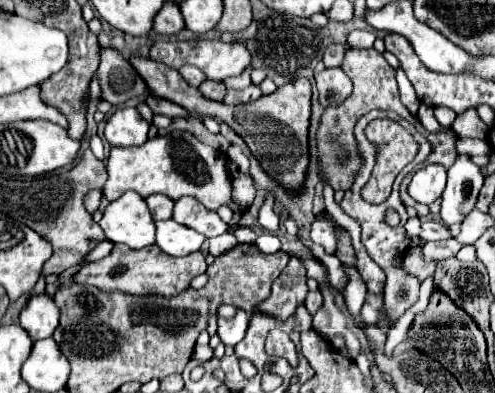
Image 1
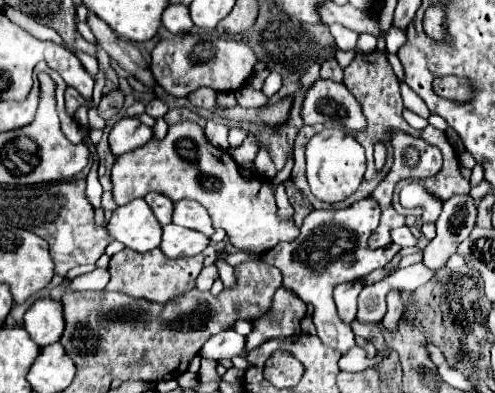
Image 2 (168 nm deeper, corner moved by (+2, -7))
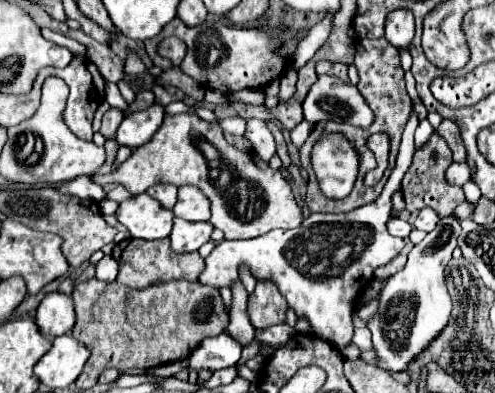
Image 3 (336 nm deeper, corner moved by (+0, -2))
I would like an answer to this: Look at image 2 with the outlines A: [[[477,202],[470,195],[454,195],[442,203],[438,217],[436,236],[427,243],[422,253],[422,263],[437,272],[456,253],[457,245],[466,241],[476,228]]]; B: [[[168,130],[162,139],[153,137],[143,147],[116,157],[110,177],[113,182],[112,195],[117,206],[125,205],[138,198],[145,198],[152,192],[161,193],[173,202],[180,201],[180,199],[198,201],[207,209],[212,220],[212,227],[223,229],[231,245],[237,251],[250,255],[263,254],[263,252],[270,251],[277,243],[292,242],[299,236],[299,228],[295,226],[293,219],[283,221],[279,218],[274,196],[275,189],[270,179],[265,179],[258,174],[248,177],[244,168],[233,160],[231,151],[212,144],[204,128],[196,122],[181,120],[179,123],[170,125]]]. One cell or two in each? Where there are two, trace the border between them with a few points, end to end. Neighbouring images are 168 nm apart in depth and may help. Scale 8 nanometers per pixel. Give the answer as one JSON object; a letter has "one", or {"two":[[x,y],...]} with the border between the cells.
{"A":"one","B":"one"}

